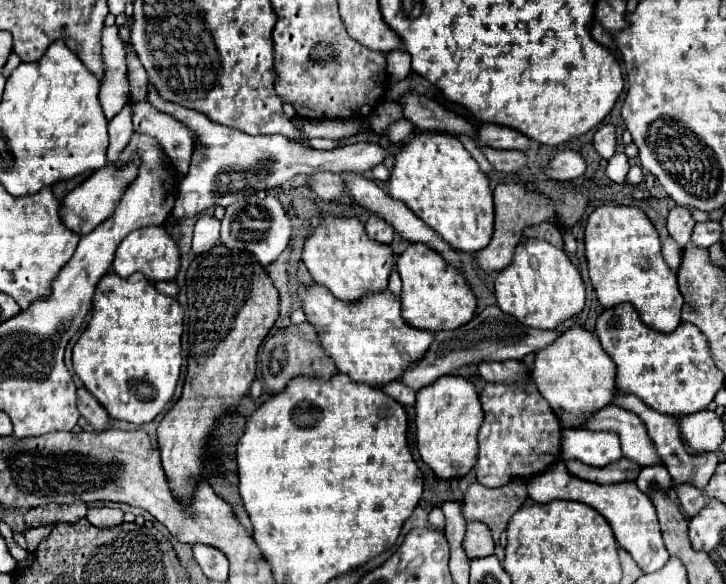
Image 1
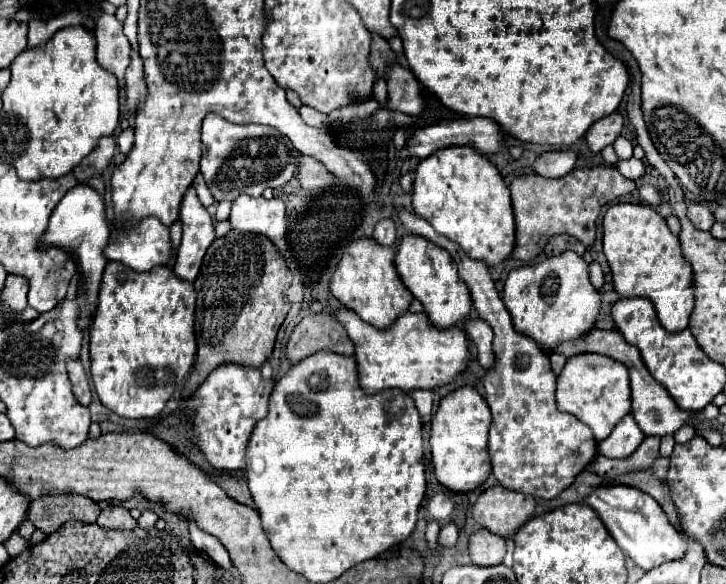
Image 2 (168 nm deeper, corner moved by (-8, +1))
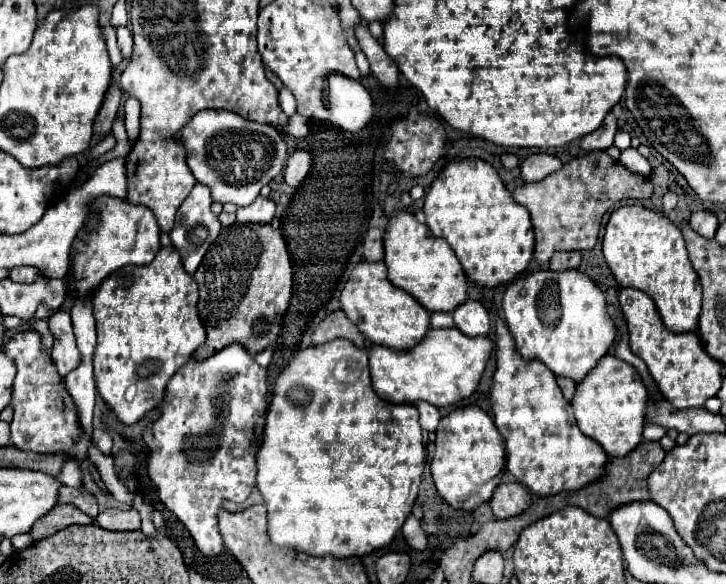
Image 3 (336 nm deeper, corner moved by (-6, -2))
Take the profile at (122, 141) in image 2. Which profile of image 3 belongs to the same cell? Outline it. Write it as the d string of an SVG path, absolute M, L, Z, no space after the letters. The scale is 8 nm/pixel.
M133 97L125 101L125 127L129 141L135 141L139 135L139 103Z

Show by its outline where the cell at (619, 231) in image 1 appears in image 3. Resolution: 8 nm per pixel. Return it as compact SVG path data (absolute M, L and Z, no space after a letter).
M623 205L617 211L613 211L607 221L607 227L605 227L603 255L605 255L605 261L611 269L611 273L615 275L615 279L621 287L639 289L655 301L657 311L669 331L685 333L685 331L697 329L697 319L699 319L699 311L701 311L701 285L695 275L695 269L691 269L691 261L687 257L685 241L683 241L679 227L673 225L663 213L645 209L641 205Z

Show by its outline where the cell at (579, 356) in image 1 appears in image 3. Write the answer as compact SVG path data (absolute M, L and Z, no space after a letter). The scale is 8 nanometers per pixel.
M605 355L583 381L575 385L575 395L571 407L579 429L601 443L609 457L627 455L641 441L641 431L645 425L645 403L647 389L635 367L617 359L615 355Z

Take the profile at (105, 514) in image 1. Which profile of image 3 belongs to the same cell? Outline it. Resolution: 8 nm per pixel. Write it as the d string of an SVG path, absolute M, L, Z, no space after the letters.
M107 509L95 517L95 523L107 531L135 531L141 527L141 517L135 509Z

